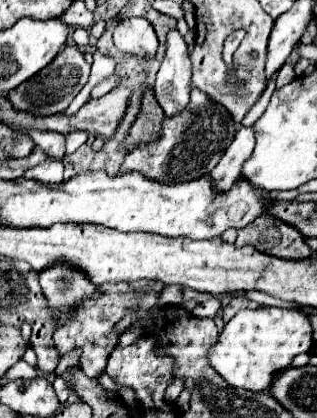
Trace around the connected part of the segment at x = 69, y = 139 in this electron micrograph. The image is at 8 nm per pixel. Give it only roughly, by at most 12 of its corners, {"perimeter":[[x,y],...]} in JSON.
{"perimeter":[[88,131],[66,133],[66,154],[88,141]]}

